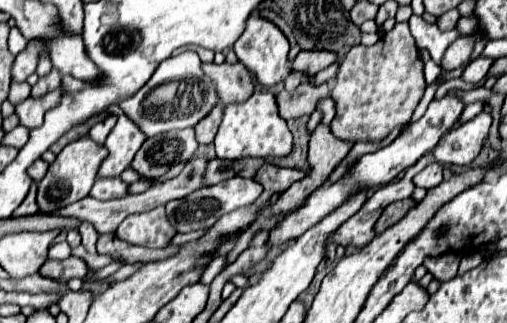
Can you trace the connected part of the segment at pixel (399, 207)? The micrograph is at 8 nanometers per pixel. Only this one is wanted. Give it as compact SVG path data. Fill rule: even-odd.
M410 198L390 204L390 206L382 212L380 220L376 222L376 234L380 234L380 232L382 232L382 230L386 230L388 226L392 226L392 224L396 224L400 218L404 218L404 214L406 214L412 206L414 206L414 202L412 202Z

